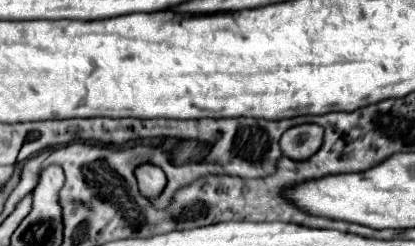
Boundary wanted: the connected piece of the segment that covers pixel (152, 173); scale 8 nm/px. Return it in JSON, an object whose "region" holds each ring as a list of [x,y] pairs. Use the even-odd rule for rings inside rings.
{"region":[[[143,163],[135,169],[135,177],[137,177],[137,183],[139,183],[139,189],[145,197],[155,197],[163,191],[167,179],[165,179],[165,173],[161,171],[161,167],[157,165],[151,165],[151,163]]]}

